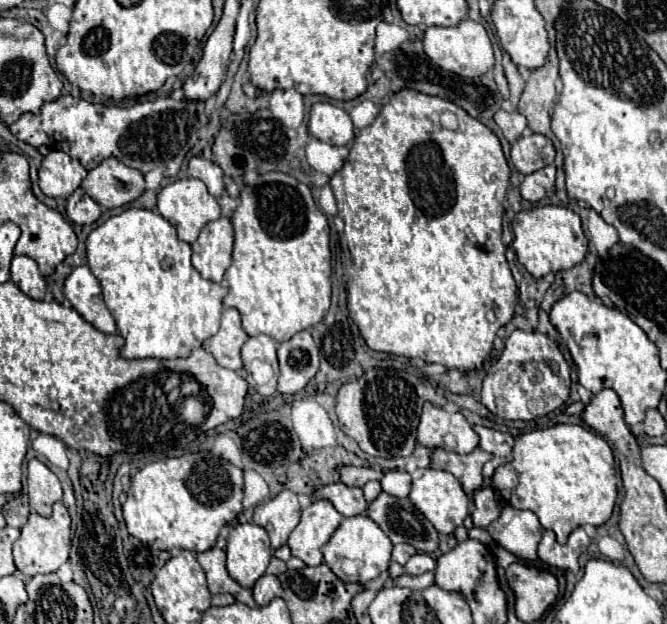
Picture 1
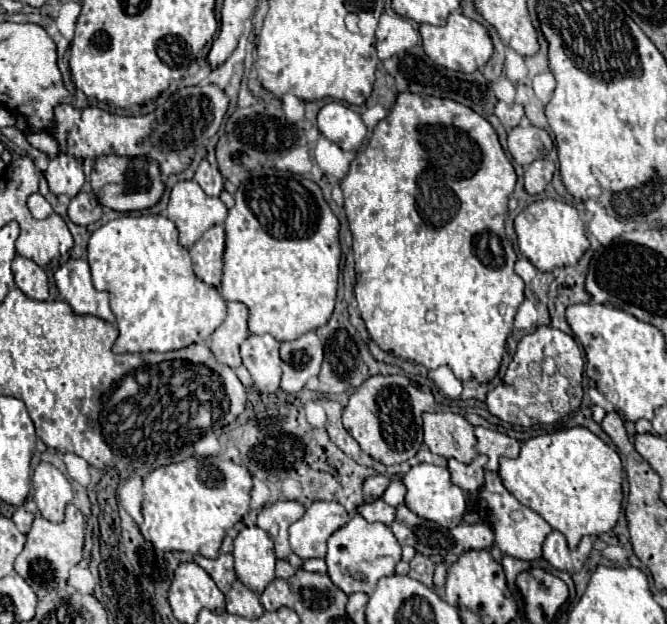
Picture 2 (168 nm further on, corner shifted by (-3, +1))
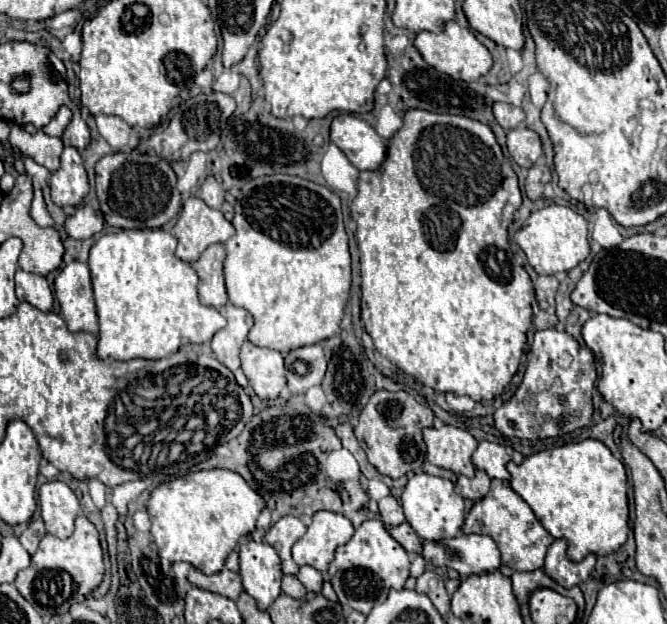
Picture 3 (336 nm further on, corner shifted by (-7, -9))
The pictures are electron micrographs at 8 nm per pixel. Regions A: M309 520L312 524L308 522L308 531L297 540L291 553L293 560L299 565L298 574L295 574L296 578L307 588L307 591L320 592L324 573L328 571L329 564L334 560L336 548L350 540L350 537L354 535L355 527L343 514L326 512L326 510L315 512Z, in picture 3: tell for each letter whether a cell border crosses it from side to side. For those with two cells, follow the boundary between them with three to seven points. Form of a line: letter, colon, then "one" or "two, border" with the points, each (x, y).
A: two, border (299, 567), (304, 564), (310, 565), (323, 574)

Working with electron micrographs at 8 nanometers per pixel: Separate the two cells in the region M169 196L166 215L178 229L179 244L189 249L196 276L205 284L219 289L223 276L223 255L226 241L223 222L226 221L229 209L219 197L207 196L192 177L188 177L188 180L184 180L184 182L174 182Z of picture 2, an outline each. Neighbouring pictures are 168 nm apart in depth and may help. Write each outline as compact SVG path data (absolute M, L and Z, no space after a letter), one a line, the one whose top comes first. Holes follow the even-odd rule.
M192 177L174 182L166 215L179 233L179 244L191 248L211 226L223 225L229 209L219 197L207 196Z
M218 224L206 230L201 238L189 248L196 276L205 284L217 289L221 285L223 276L225 241L225 228Z

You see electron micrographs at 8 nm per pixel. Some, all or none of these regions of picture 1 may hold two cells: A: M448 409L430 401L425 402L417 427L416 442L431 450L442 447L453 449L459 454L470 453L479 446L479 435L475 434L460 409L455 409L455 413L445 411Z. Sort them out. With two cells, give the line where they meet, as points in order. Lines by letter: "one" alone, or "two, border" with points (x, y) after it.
A: one

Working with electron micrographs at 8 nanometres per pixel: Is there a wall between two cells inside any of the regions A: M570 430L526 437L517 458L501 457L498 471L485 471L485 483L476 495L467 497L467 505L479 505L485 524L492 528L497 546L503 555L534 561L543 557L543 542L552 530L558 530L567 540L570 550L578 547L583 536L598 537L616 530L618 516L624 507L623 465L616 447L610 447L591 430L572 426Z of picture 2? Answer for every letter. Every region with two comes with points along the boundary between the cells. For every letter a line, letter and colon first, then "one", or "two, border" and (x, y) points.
A: two, border (498, 471), (503, 485), (523, 505), (533, 509), (552, 529)

